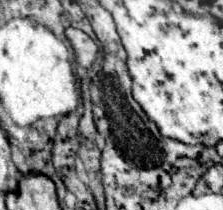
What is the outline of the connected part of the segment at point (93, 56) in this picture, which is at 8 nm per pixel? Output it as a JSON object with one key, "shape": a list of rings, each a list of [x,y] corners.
{"shape":[[[67,28],[67,30],[65,30],[65,36],[67,36],[67,38],[71,40],[71,44],[73,44],[77,64],[89,70],[89,68],[93,66],[93,62],[97,60],[97,52],[99,52],[97,44],[95,44],[85,32],[81,32],[81,30],[77,30],[77,28]]]}

